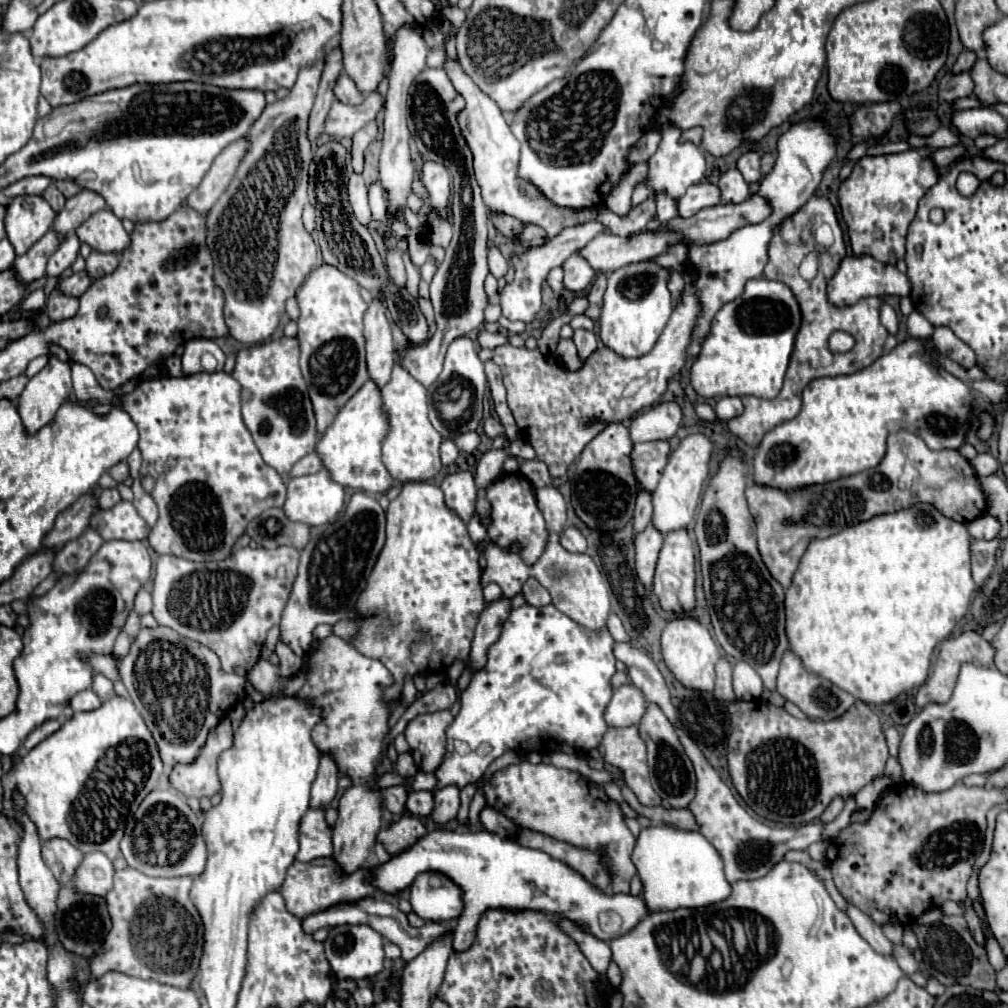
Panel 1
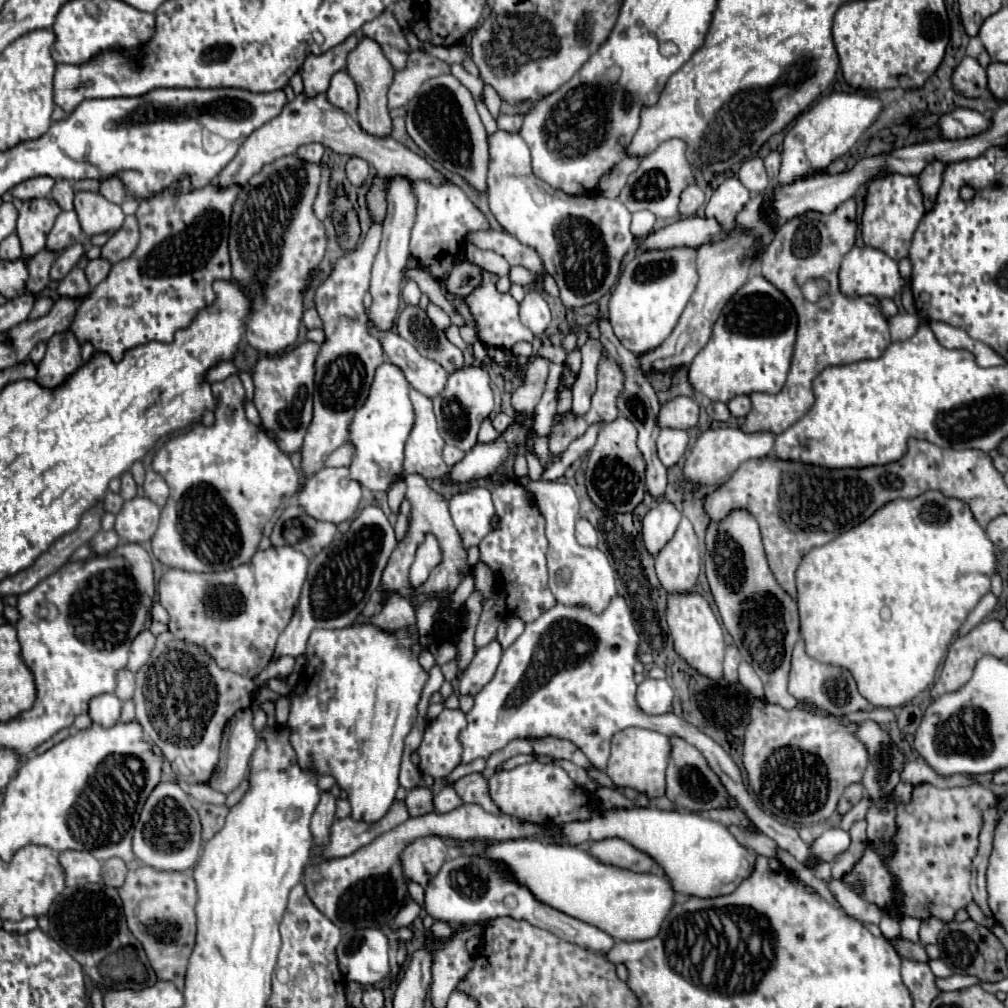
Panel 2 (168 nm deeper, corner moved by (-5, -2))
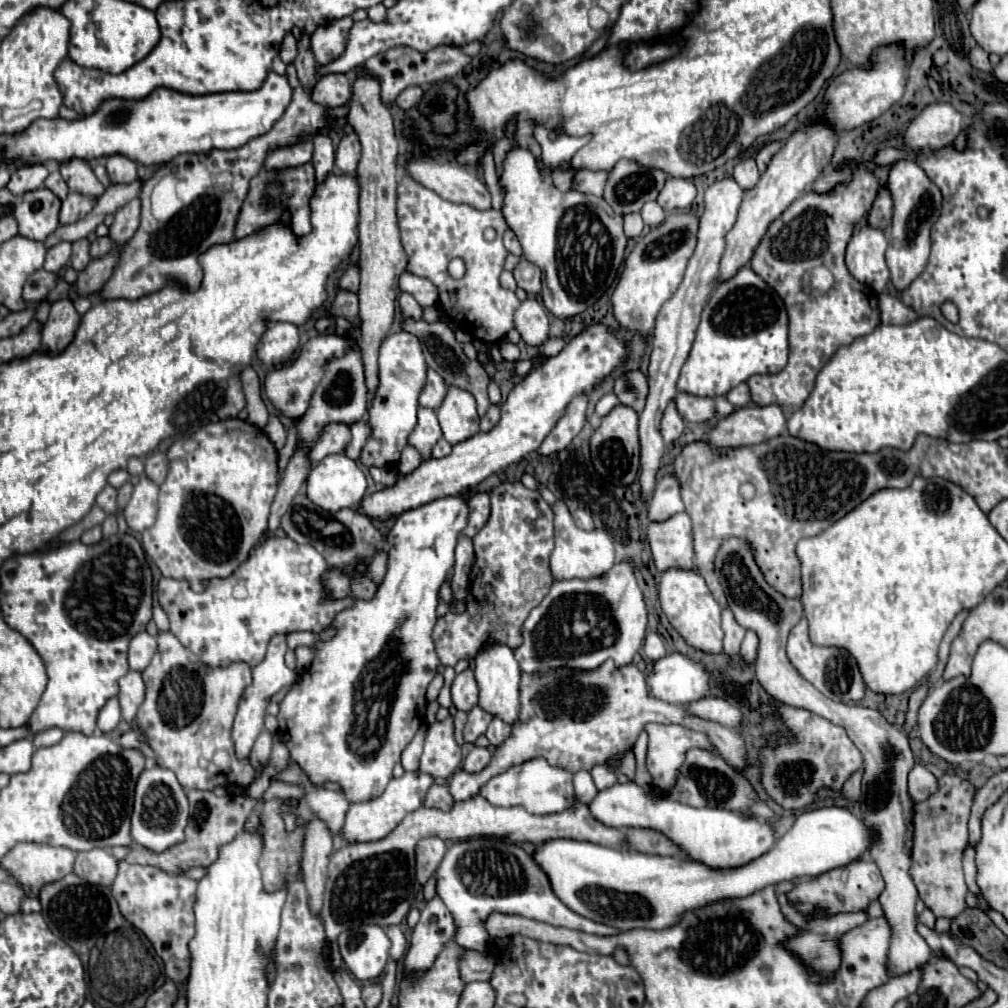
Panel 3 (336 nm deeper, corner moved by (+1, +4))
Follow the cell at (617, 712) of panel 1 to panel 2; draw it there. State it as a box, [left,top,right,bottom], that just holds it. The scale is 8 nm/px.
[636,680,674,714]

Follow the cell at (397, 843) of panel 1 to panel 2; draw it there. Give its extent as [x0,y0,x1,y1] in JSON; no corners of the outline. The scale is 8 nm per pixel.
[400,836,446,886]

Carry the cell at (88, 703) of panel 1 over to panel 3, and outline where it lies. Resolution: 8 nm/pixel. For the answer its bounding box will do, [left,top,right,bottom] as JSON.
[98,698,120,734]

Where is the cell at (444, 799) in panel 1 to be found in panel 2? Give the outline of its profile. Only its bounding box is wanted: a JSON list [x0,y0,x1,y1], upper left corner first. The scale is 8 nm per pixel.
[452,774,502,816]

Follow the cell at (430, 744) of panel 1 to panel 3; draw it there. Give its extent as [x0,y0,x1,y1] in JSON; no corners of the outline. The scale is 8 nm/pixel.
[420,716,462,778]

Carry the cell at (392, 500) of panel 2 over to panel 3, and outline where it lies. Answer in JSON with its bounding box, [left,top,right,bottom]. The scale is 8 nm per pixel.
[278,494,470,802]

